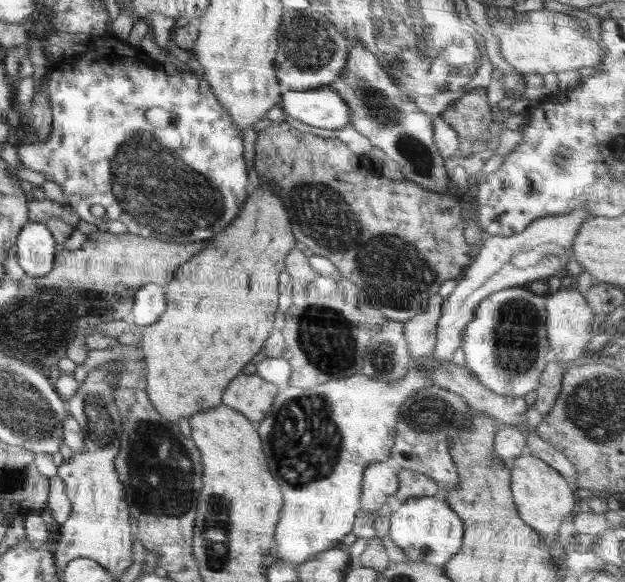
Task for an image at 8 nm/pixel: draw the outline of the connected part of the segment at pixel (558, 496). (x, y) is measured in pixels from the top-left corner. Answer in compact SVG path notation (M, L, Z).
M535 455L519 456L510 462L510 487L519 517L537 531L546 544L554 545L561 523L578 510L575 488L556 469Z

